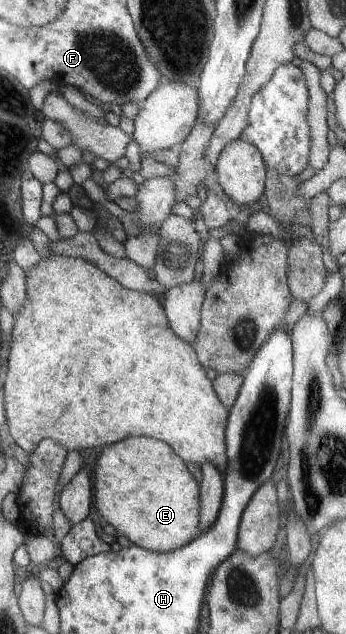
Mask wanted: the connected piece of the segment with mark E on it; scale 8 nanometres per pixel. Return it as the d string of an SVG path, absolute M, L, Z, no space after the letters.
M128 436L120 441L101 447L97 457L97 467L95 467L95 483L92 485L92 503L95 505L97 514L103 521L111 525L119 536L126 537L132 544L139 548L151 552L169 552L188 542L191 542L199 533L198 514L199 514L199 483L189 474L184 462L171 450L171 446L165 443L149 438L148 436Z

